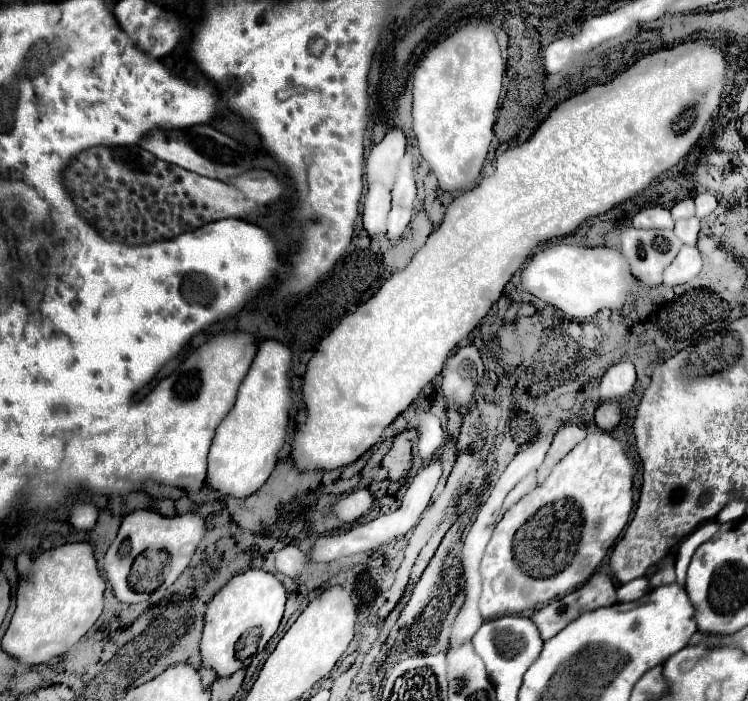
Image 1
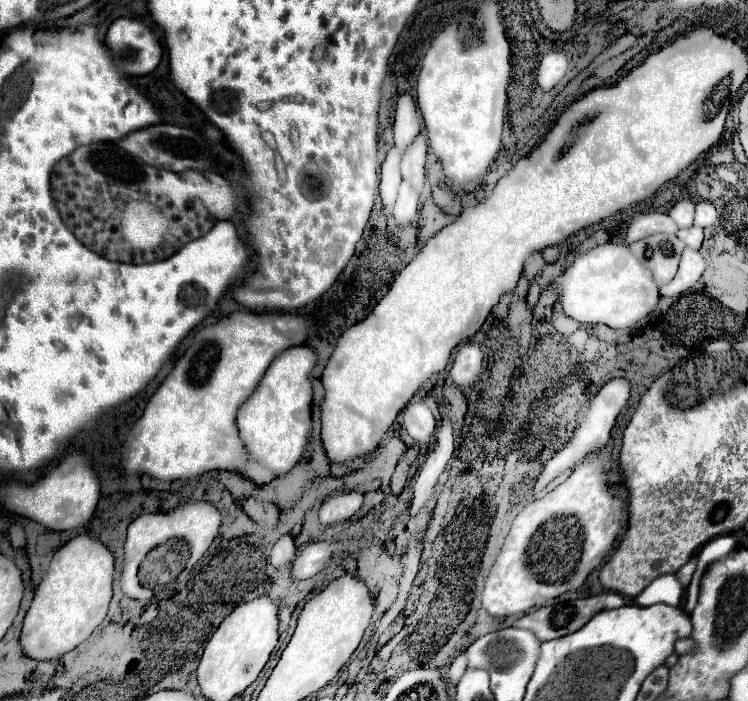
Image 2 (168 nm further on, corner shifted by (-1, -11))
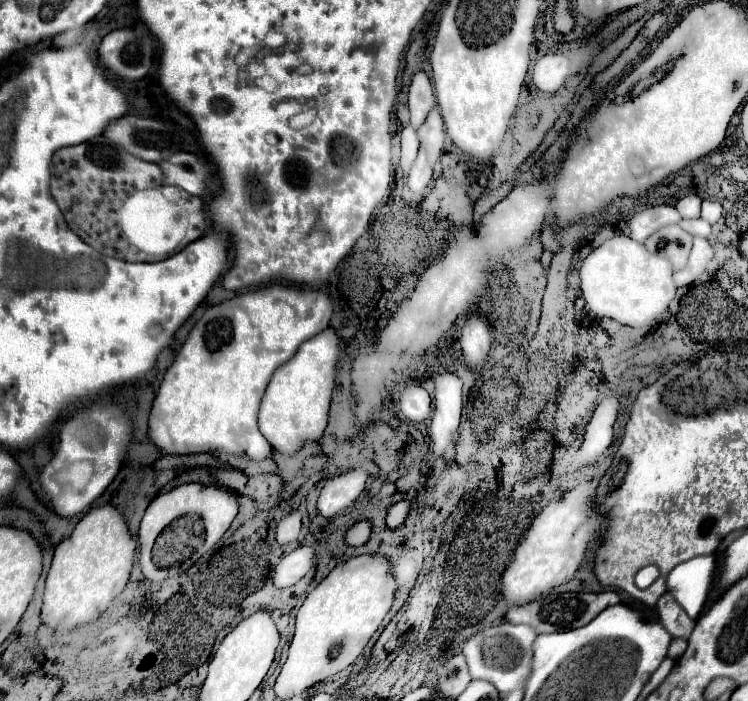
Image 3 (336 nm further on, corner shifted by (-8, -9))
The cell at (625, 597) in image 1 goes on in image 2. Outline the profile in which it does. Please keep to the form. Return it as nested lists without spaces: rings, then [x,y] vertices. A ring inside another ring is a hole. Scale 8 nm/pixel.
[[[663,574],[659,578],[655,578],[637,598],[635,604],[637,606],[653,606],[653,604],[669,604],[679,608],[681,600],[683,600],[683,584],[679,582],[677,574]]]

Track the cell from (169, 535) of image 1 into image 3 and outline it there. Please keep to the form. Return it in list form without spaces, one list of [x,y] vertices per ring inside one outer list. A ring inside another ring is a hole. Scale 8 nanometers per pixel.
[[[182,484],[178,488],[172,488],[168,494],[160,494],[156,496],[150,506],[146,508],[146,514],[140,522],[140,532],[138,532],[138,542],[140,542],[140,566],[142,566],[142,574],[144,580],[156,580],[160,582],[160,576],[150,576],[150,550],[154,546],[154,540],[160,536],[160,532],[164,528],[168,528],[174,520],[178,518],[192,518],[198,516],[204,522],[204,530],[206,530],[206,544],[204,550],[210,550],[220,538],[222,534],[228,530],[228,526],[232,524],[234,516],[238,512],[238,504],[236,504],[236,494],[230,490],[222,490],[222,488],[214,488],[214,486],[202,486],[202,484]]]

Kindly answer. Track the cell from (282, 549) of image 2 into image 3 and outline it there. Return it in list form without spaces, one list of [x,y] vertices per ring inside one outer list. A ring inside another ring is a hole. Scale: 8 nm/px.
[[[292,512],[280,520],[278,530],[276,530],[276,542],[280,546],[294,544],[294,542],[298,542],[298,534],[300,534],[300,514]]]

